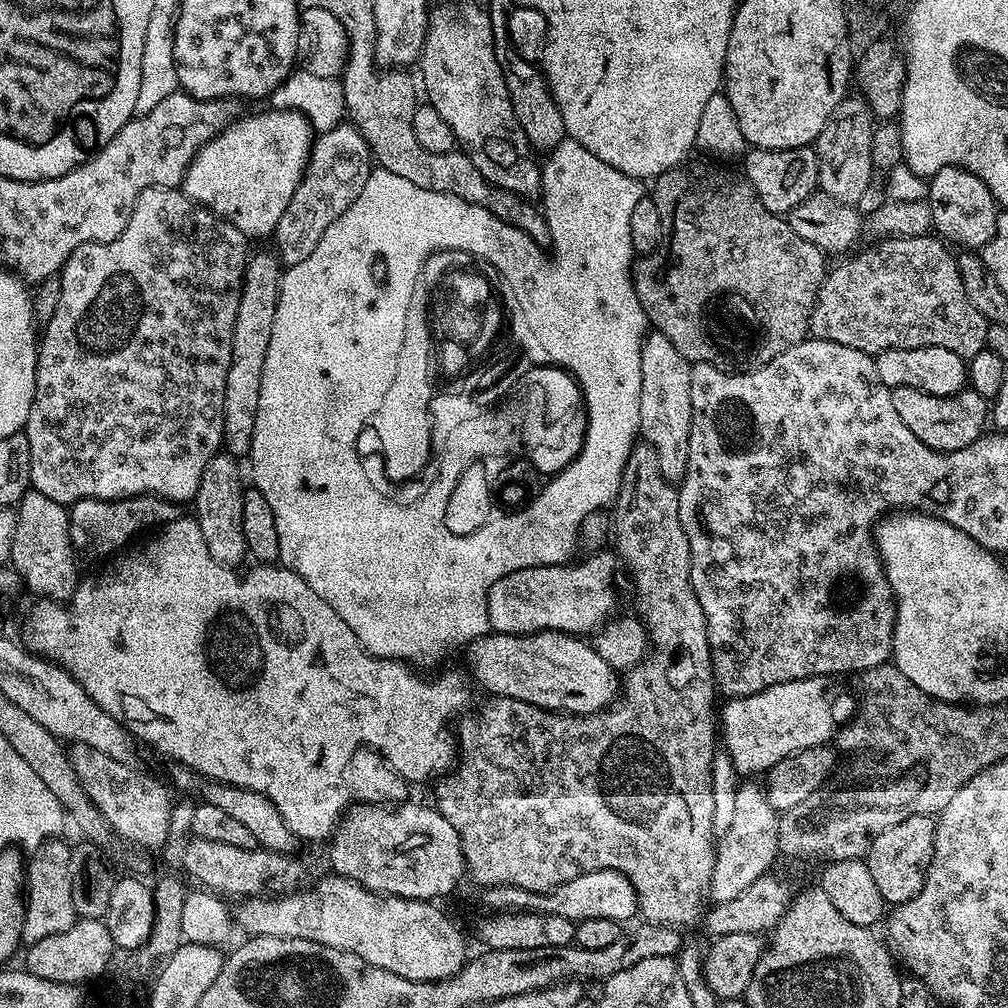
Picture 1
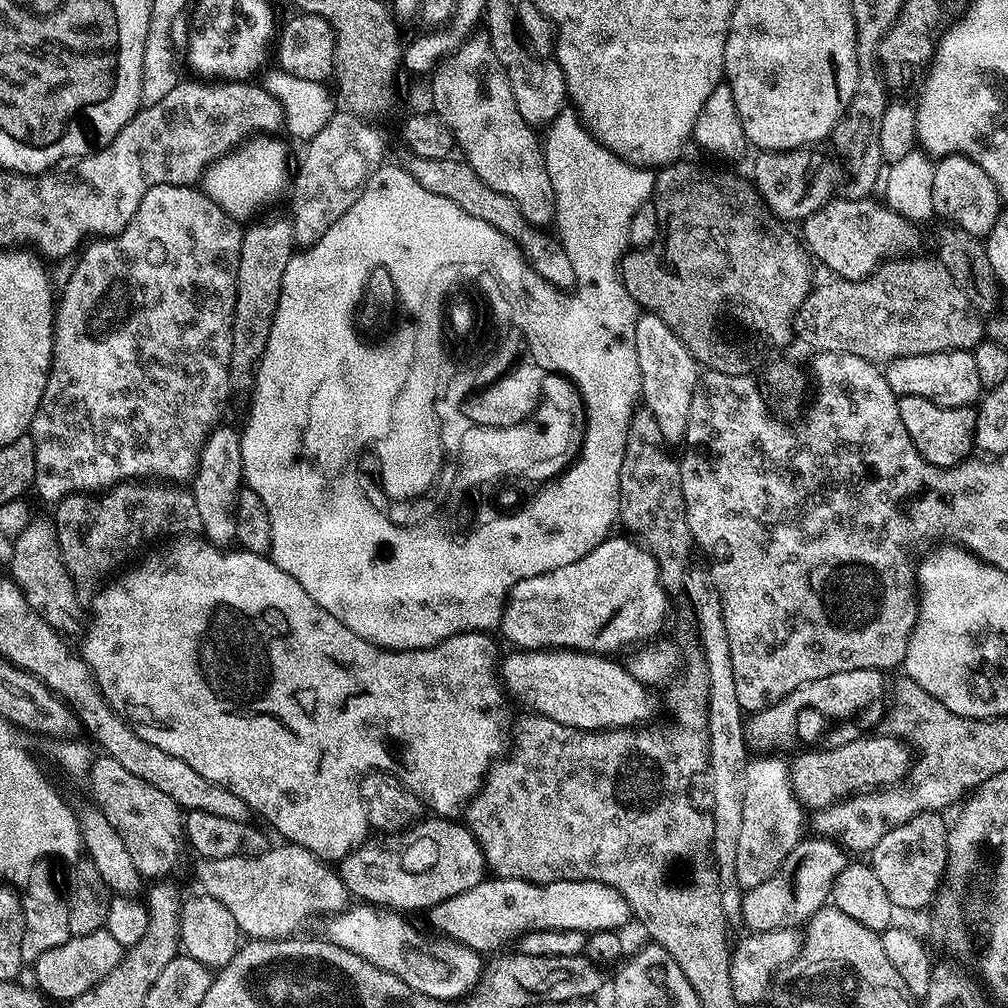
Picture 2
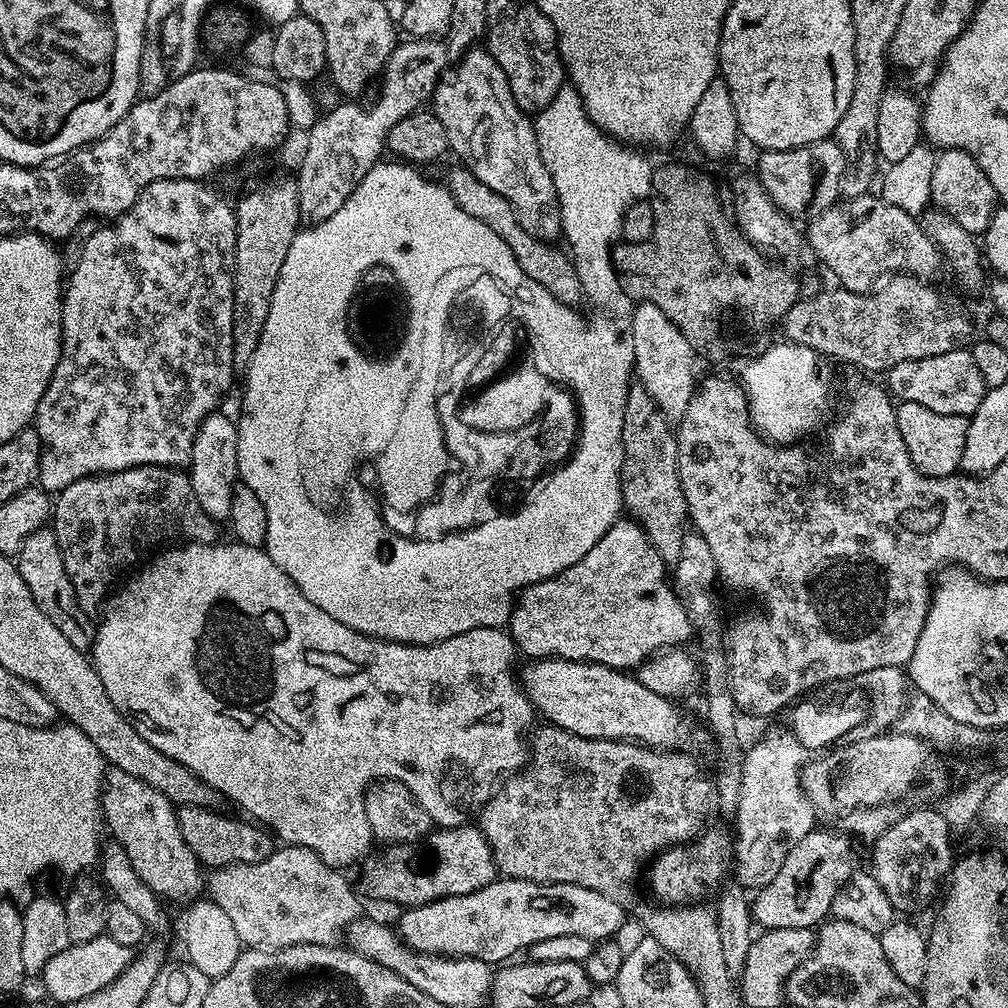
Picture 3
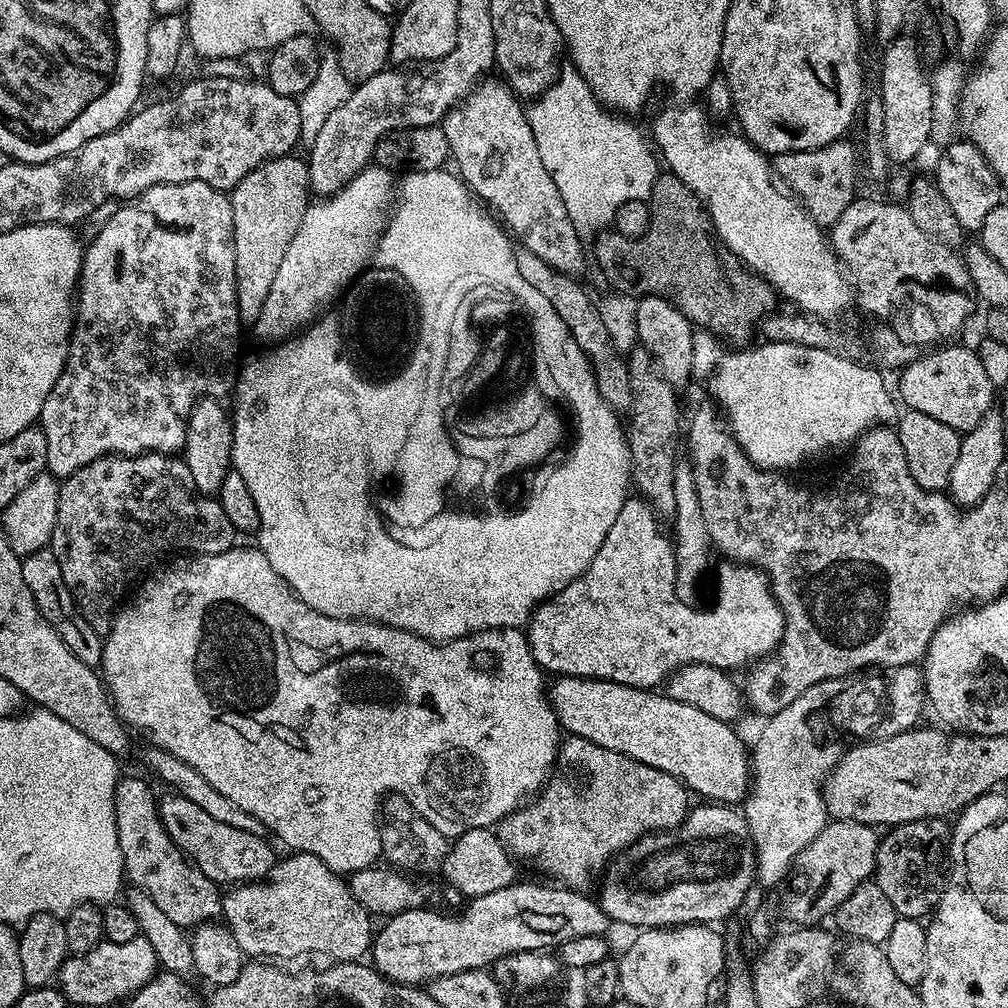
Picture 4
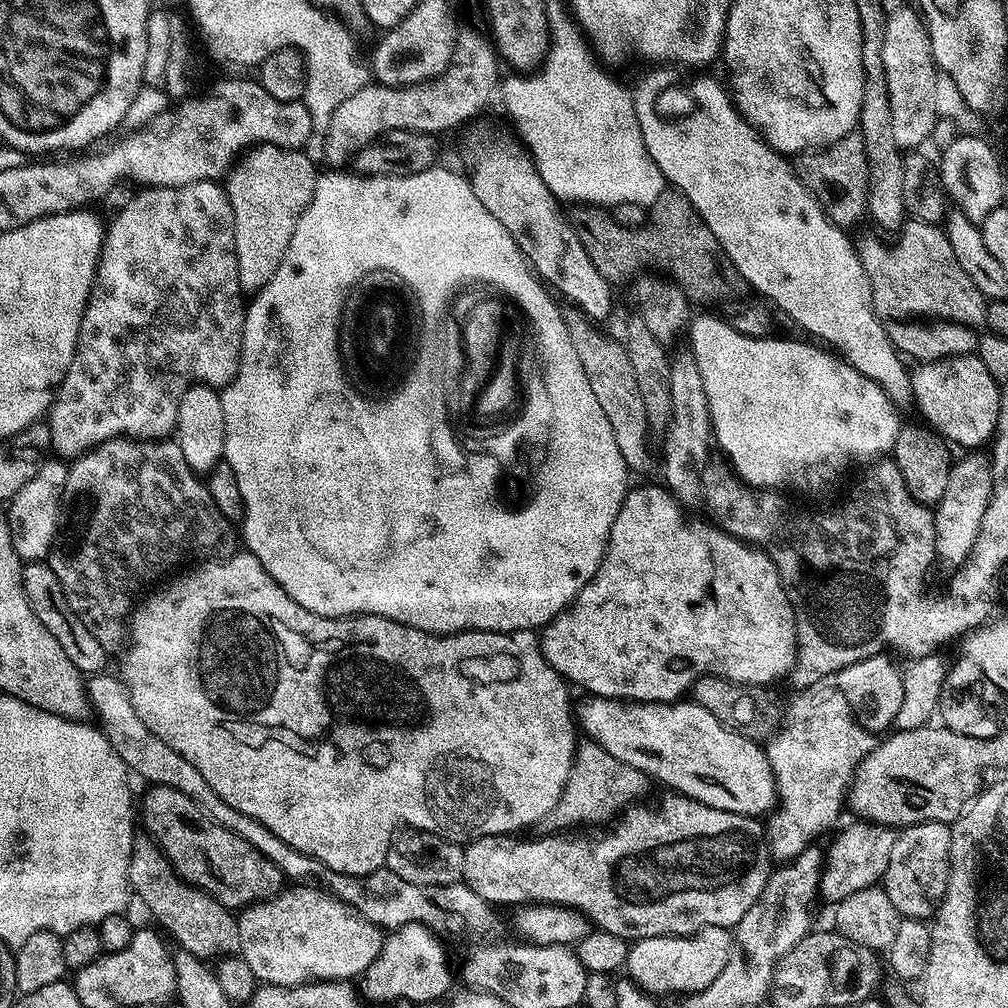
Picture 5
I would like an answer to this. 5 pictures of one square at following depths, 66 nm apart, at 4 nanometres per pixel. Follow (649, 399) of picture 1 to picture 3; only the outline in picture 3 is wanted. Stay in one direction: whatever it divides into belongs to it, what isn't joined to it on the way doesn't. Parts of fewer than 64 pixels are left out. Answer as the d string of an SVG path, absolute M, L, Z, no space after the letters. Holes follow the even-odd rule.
M645 303L632 309L632 341L636 359L635 379L643 385L646 394L654 398L658 410L668 421L683 420L698 383L698 360L690 342L686 342L682 330L678 330L678 326L674 326L674 322L670 322L670 318L662 314L662 310L658 310L653 304Z

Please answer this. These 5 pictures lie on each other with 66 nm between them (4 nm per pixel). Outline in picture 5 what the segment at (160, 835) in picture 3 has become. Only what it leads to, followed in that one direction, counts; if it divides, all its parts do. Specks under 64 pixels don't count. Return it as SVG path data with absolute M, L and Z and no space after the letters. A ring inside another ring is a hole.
M137 835L132 841L128 882L135 899L137 896L148 907L149 914L156 916L157 922L161 924L159 927L165 933L168 931L180 943L177 945L183 951L205 962L239 953L240 931L233 909L218 903L210 893L187 884L174 871L172 863L164 857L164 851L156 841L147 835Z

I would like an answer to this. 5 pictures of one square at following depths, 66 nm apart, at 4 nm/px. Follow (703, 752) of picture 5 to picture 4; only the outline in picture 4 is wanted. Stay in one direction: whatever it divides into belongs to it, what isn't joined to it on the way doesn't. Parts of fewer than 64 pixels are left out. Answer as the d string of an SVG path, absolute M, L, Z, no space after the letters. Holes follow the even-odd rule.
M561 676L550 684L550 699L560 727L565 733L592 740L606 750L634 758L640 764L654 766L666 774L676 776L689 793L705 796L708 802L736 806L749 795L752 779L750 752L736 737L735 727L724 724L710 714L702 714L698 706L690 706L646 688L631 688L609 680L591 680L581 676Z

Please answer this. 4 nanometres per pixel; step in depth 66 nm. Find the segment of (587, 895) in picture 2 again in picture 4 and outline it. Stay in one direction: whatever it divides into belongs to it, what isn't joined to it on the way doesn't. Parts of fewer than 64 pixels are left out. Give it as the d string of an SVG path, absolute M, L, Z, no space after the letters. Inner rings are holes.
M517 882L502 890L494 890L494 894L471 897L459 909L460 916L447 916L444 912L435 912L434 909L428 908L429 906L421 906L399 912L397 916L387 917L383 921L384 929L381 932L379 929L372 941L371 963L385 980L392 980L395 984L424 986L437 980L439 976L475 972L485 966L495 965L503 956L515 952L552 950L570 942L570 938L586 938L586 934L604 936L607 933L606 930L610 927L608 915L601 910L593 897L591 900L590 897L584 896L588 894L583 891L573 890L567 886L552 887L556 888L547 888L544 884Z

